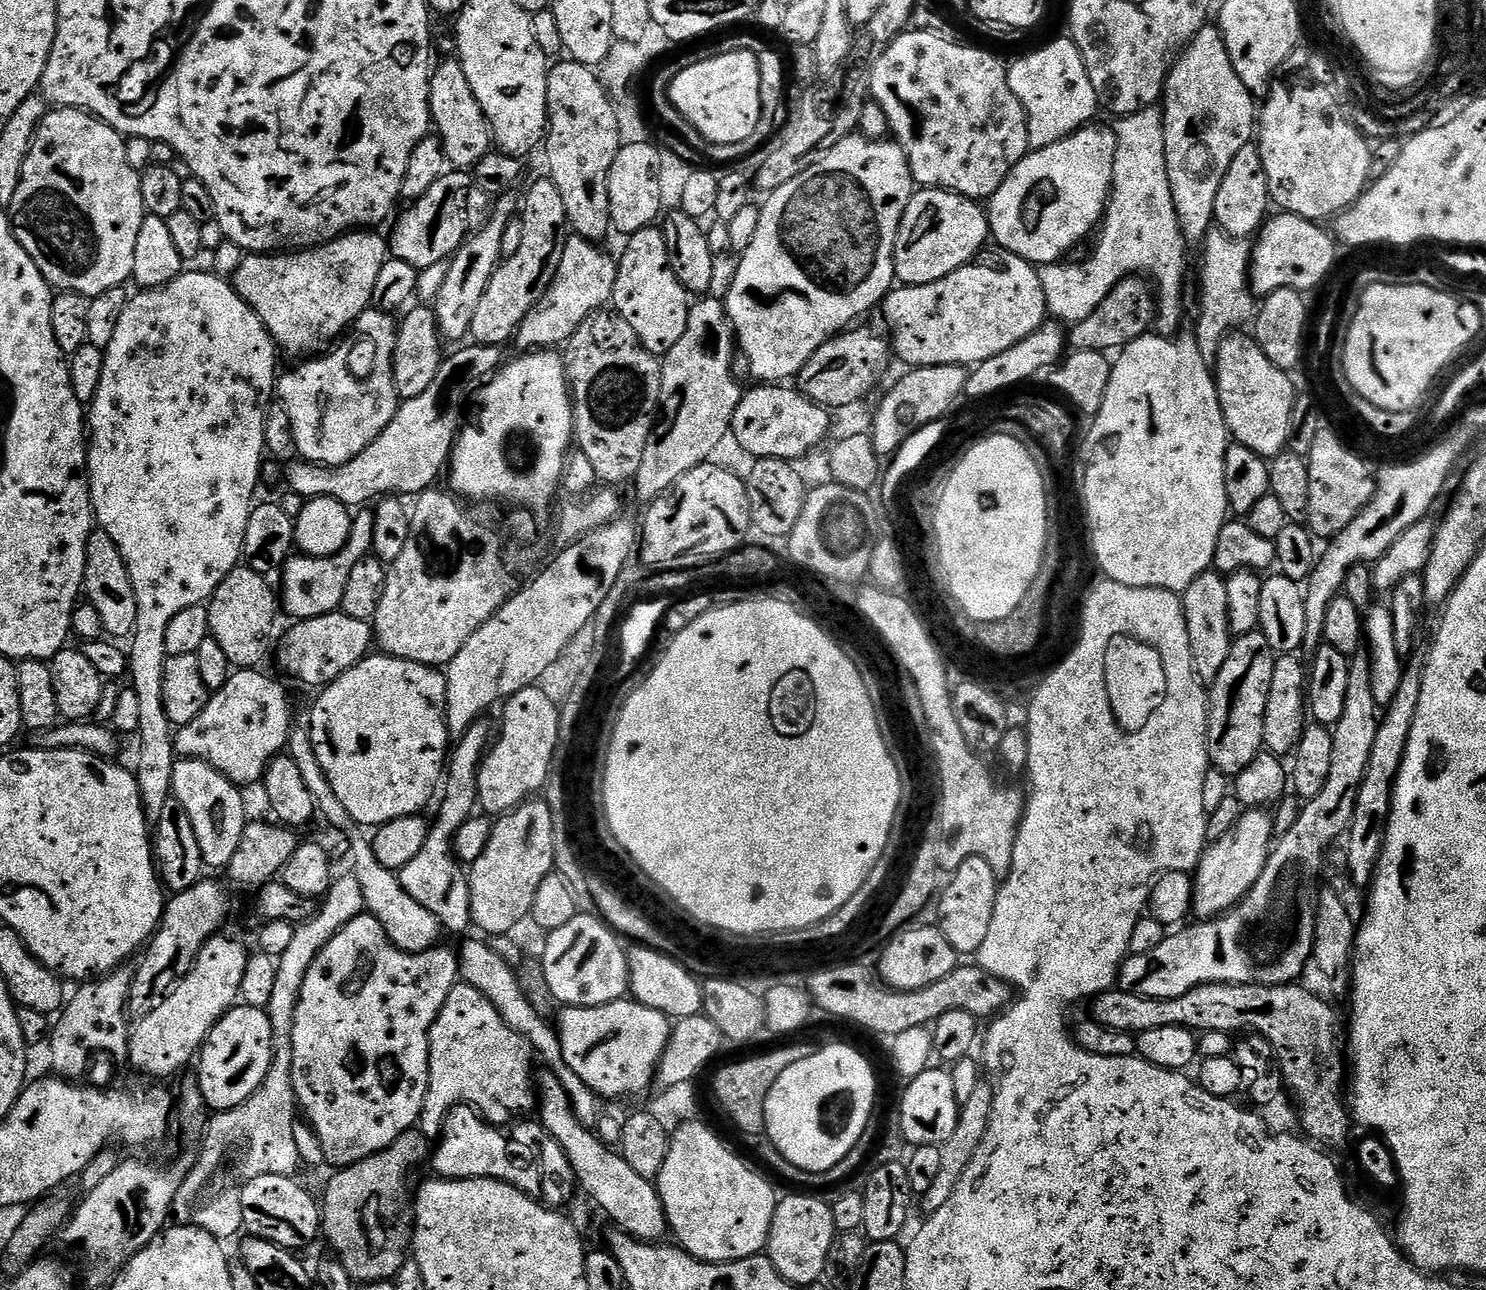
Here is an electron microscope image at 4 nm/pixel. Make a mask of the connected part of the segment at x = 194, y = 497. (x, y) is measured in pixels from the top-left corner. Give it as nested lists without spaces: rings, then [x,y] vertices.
[[[185,270],[175,276],[168,284],[160,288],[140,290],[133,295],[130,306],[122,313],[118,322],[118,330],[114,330],[114,338],[110,338],[108,347],[104,349],[104,365],[102,366],[102,382],[98,382],[98,394],[92,399],[86,420],[90,425],[90,443],[88,445],[88,485],[92,495],[92,511],[97,525],[118,546],[122,558],[128,567],[130,582],[134,586],[134,594],[138,602],[138,618],[136,631],[130,637],[130,687],[138,694],[138,702],[142,702],[142,722],[138,722],[138,739],[140,753],[136,756],[136,781],[140,787],[140,797],[144,803],[144,813],[149,825],[155,826],[162,818],[162,810],[166,802],[173,799],[172,779],[174,766],[178,759],[174,726],[166,714],[166,706],[162,698],[162,682],[169,655],[166,650],[166,626],[182,610],[189,606],[198,606],[211,600],[220,583],[241,563],[246,542],[246,526],[250,522],[250,514],[257,499],[256,487],[260,484],[260,467],[266,457],[266,426],[268,414],[274,404],[278,392],[278,371],[276,372],[276,356],[278,345],[269,334],[267,326],[258,318],[258,314],[236,293],[235,287],[225,277],[215,271],[191,272]]]

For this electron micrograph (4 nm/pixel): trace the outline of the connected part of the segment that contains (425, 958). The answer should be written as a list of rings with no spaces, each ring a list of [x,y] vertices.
[[[365,914],[346,922],[342,930],[318,954],[318,958],[310,966],[306,974],[306,982],[302,982],[302,990],[298,998],[298,1010],[294,1010],[294,1034],[292,1049],[292,1085],[296,1091],[296,1102],[301,1113],[308,1115],[311,1129],[321,1140],[321,1148],[325,1152],[327,1163],[333,1169],[349,1168],[354,1162],[362,1162],[362,1158],[370,1158],[370,1154],[378,1154],[394,1138],[398,1138],[407,1128],[417,1127],[420,1111],[428,1093],[430,1078],[430,1030],[450,994],[450,990],[458,982],[460,976],[460,958],[455,951],[435,946],[425,952],[404,952],[387,936],[382,922],[371,914]]]

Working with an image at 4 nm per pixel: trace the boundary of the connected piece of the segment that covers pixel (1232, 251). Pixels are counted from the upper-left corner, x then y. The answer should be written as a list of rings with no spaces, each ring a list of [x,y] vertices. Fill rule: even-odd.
[[[1213,230],[1202,245],[1204,251],[1204,265],[1200,268],[1200,321],[1196,324],[1195,339],[1205,353],[1212,354],[1220,347],[1224,337],[1233,330],[1240,330],[1244,323],[1253,319],[1258,304],[1250,283],[1250,269],[1252,266],[1252,244],[1248,240],[1239,240],[1236,236]]]

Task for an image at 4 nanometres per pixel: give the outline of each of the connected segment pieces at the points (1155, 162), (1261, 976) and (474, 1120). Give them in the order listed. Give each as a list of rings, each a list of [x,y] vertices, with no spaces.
[[[1150,107],[1119,117],[1115,123],[1112,195],[1098,232],[1100,238],[1096,249],[1081,264],[1057,262],[1041,267],[1042,290],[1046,294],[1049,313],[1057,321],[1071,326],[1090,318],[1090,314],[1106,302],[1108,295],[1126,277],[1147,274],[1158,289],[1155,327],[1161,333],[1172,334],[1184,312],[1184,271],[1188,268],[1190,248],[1180,229],[1180,218],[1170,190],[1164,117],[1155,107]]]
[[[1357,654],[1351,657],[1346,710],[1342,710],[1342,718],[1338,718],[1331,729],[1334,751],[1330,762],[1330,778],[1326,778],[1326,786],[1322,786],[1322,791],[1301,807],[1298,822],[1291,828],[1290,834],[1275,841],[1258,882],[1224,915],[1200,920],[1196,924],[1189,923],[1173,931],[1176,932],[1173,936],[1172,933],[1165,935],[1162,946],[1154,946],[1154,950],[1149,950],[1147,954],[1129,955],[1124,961],[1118,981],[1121,989],[1142,998],[1182,998],[1186,990],[1194,990],[1200,984],[1295,984],[1301,979],[1299,976],[1303,974],[1304,967],[1313,959],[1316,911],[1319,910],[1325,856],[1328,849],[1352,825],[1358,792],[1370,762],[1370,752],[1374,750],[1374,738],[1378,735],[1382,705],[1374,698],[1374,685],[1370,682],[1371,670],[1371,656]]]
[[[459,1104],[458,1107],[452,1108],[448,1111],[448,1116],[444,1119],[444,1127],[440,1130],[440,1135],[438,1137],[438,1143],[440,1145],[435,1145],[434,1155],[431,1157],[430,1165],[432,1164],[432,1168],[437,1177],[446,1179],[446,1180],[473,1180],[474,1178],[490,1178],[491,1180],[504,1180],[508,1184],[514,1185],[516,1188],[520,1188],[524,1191],[527,1196],[534,1196],[537,1200],[541,1202],[549,1202],[553,1207],[561,1207],[560,1205],[566,1197],[568,1197],[573,1190],[576,1190],[576,1175],[573,1172],[573,1166],[569,1162],[569,1158],[567,1158],[565,1151],[562,1150],[560,1144],[558,1144],[557,1140],[550,1135],[548,1131],[544,1128],[543,1124],[539,1122],[533,1122],[533,1124],[520,1124],[524,1122],[516,1122],[511,1125],[510,1131],[512,1131],[512,1136],[507,1136],[505,1129],[503,1127],[489,1124],[487,1120],[484,1119],[483,1116],[480,1115],[479,1112],[476,1111],[475,1108],[470,1104]]]

